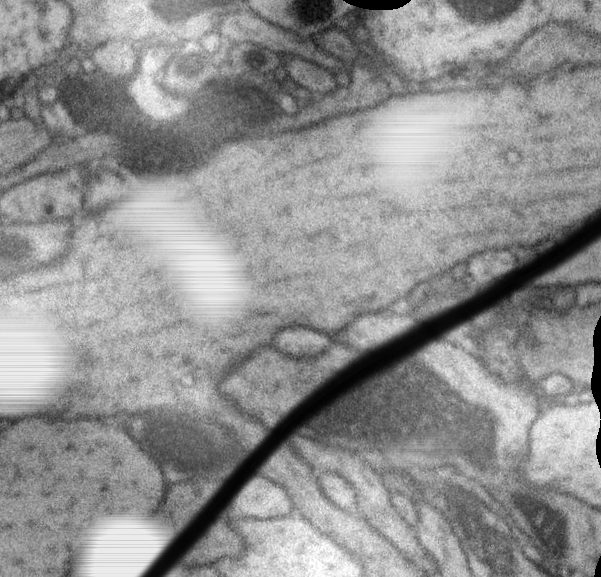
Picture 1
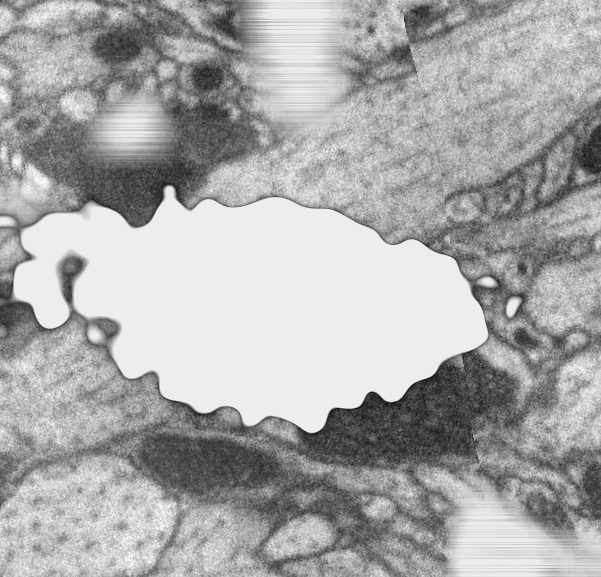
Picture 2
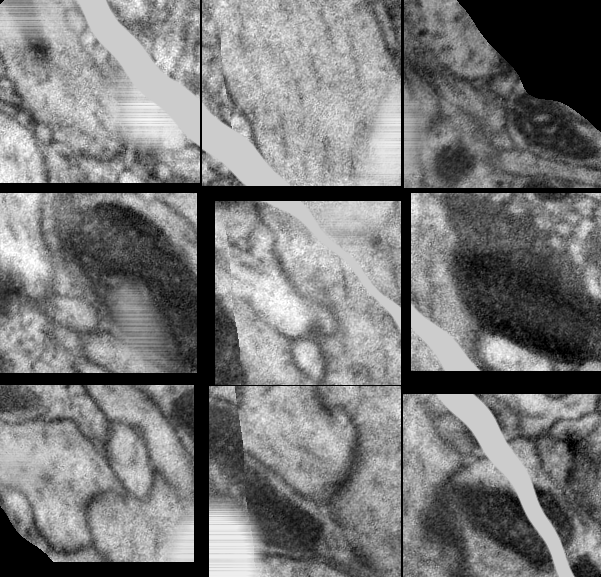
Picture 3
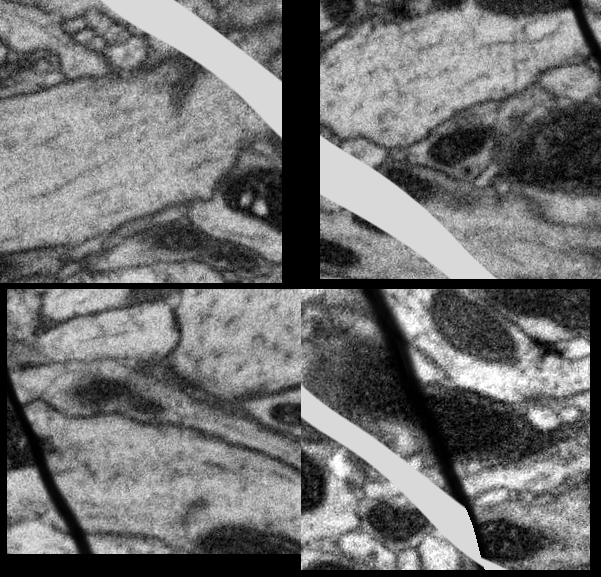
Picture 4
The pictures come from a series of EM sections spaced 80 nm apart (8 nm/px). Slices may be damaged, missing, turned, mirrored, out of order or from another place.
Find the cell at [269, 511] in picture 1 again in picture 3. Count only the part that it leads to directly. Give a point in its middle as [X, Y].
[126, 452]

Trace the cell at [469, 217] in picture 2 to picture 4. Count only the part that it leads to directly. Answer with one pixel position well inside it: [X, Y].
[128, 54]

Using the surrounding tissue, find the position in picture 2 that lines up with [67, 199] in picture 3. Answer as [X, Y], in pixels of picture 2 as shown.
[506, 375]

